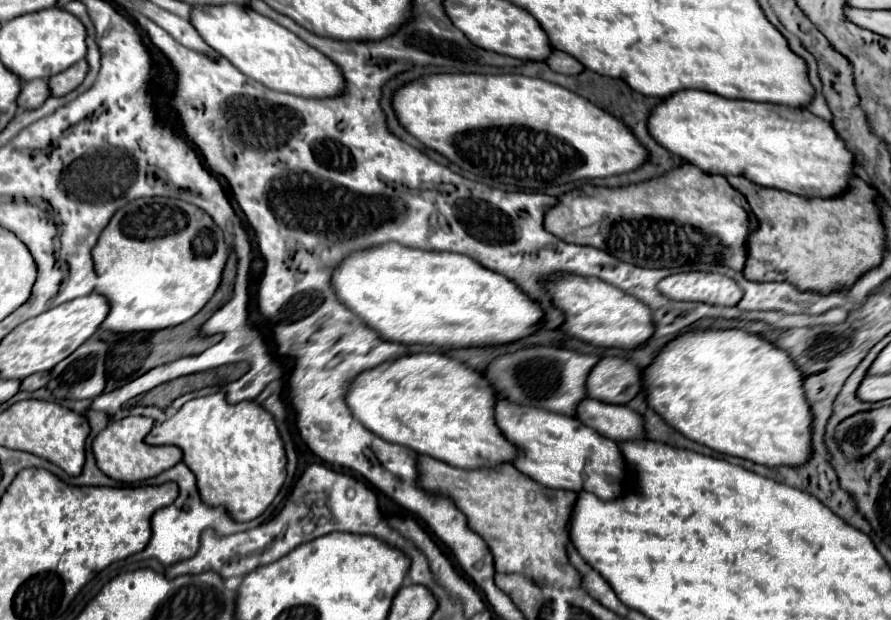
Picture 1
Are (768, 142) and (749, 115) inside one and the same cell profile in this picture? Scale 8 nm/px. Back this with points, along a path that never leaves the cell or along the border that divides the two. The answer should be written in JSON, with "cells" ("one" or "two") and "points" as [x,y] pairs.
{"cells":"one","points":[[757,121]]}

